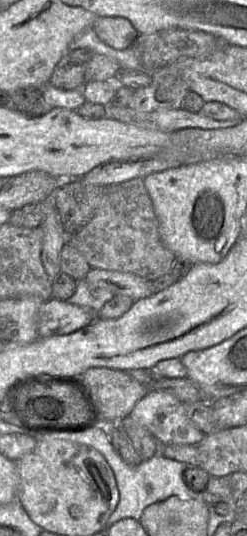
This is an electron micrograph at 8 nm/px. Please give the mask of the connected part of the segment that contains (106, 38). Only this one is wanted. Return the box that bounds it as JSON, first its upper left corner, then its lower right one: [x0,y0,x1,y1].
[91,17,138,50]

